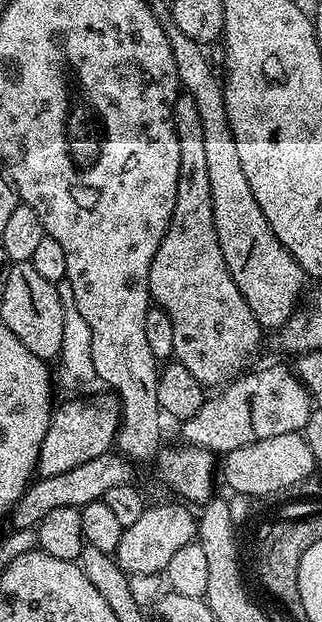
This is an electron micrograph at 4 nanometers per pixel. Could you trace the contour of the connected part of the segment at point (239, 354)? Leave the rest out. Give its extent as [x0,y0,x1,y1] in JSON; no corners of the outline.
[149,94,265,390]

